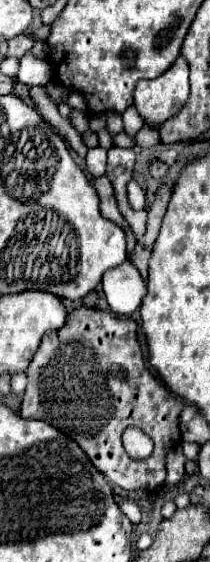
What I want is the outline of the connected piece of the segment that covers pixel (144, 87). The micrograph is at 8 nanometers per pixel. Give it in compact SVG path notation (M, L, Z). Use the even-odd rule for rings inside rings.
M180 55L160 77L138 81L134 89L134 105L146 125L154 127L182 109L190 93L188 71L188 63Z

